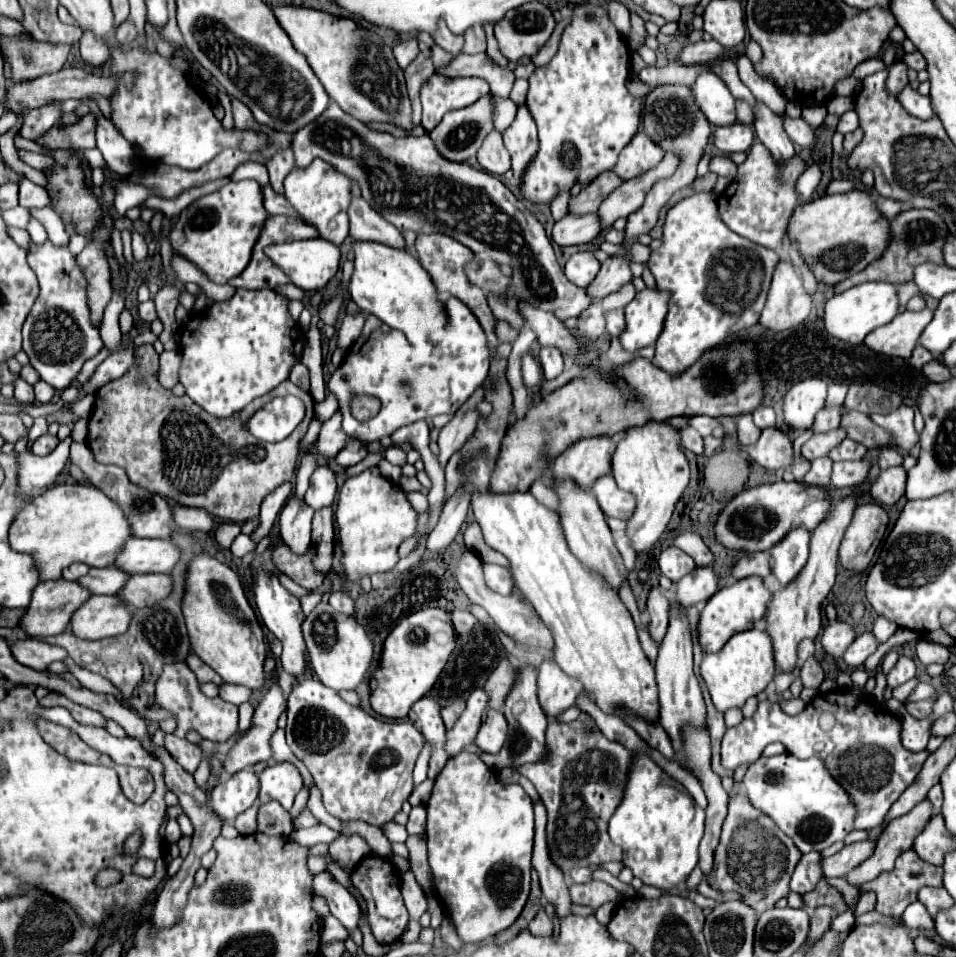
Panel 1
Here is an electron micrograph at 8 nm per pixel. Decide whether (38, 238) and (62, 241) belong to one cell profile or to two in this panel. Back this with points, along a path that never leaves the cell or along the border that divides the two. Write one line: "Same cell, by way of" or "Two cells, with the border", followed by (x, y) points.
Two cells, with the border (32, 218), (36, 218), (41, 224), (43, 224), (45, 231), (47, 232), (47, 240)

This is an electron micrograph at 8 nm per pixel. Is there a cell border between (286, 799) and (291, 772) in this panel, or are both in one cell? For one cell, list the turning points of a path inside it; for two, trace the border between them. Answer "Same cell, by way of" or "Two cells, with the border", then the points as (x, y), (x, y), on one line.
Same cell, by way of (287, 786)

